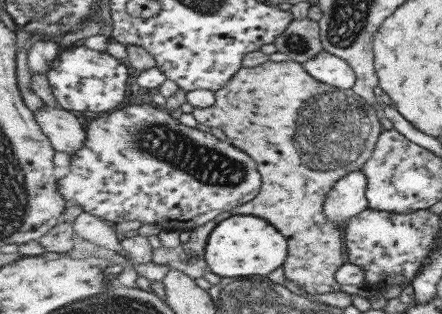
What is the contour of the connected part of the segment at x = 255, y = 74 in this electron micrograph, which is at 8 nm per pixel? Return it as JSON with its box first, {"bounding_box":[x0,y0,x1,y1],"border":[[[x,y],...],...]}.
{"bounding_box":[192,59,383,296],"border":[[[287,59],[282,62],[268,60],[255,67],[240,68],[234,78],[232,78],[222,90],[218,90],[218,92],[215,93],[215,102],[212,106],[193,108],[192,114],[197,122],[208,127],[220,128],[226,134],[228,141],[240,148],[240,150],[248,152],[248,155],[257,162],[257,168],[263,177],[263,188],[261,189],[260,195],[255,200],[244,204],[242,207],[236,207],[232,213],[236,215],[259,216],[259,218],[263,220],[270,221],[271,224],[275,226],[276,230],[283,234],[289,244],[287,262],[284,266],[286,278],[294,281],[300,286],[299,288],[302,288],[311,296],[327,295],[341,291],[342,284],[336,279],[336,272],[339,272],[343,264],[346,264],[346,260],[342,258],[342,256],[344,256],[344,232],[342,232],[342,225],[339,224],[339,222],[329,220],[329,216],[324,213],[324,207],[327,202],[327,197],[333,192],[339,180],[344,179],[344,176],[352,172],[363,170],[368,160],[371,160],[374,155],[379,136],[383,133],[382,126],[380,125],[382,118],[378,116],[378,112],[375,110],[374,106],[370,104],[370,102],[364,102],[363,98],[356,94],[353,89],[345,92],[338,87],[320,82],[320,80],[314,78],[314,76],[307,71],[307,68],[304,67],[303,64]]]}

